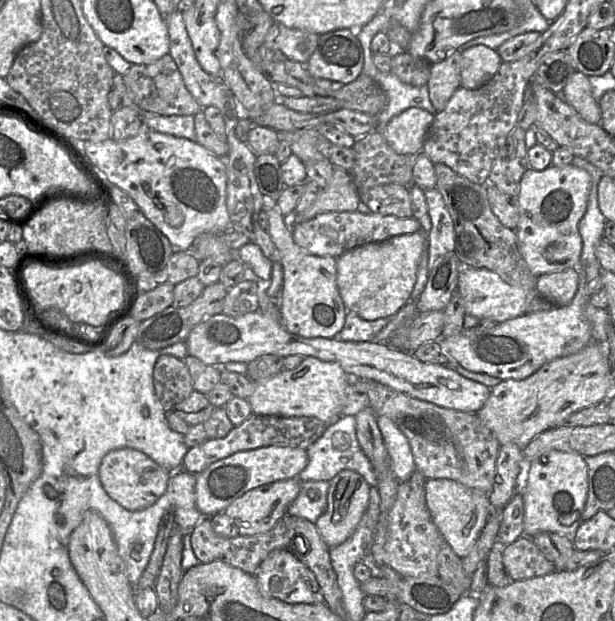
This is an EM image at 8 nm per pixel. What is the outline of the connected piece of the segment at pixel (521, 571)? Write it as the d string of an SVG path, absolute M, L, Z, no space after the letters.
M525 535L501 547L502 565L511 581L527 580L556 571L555 565Z

